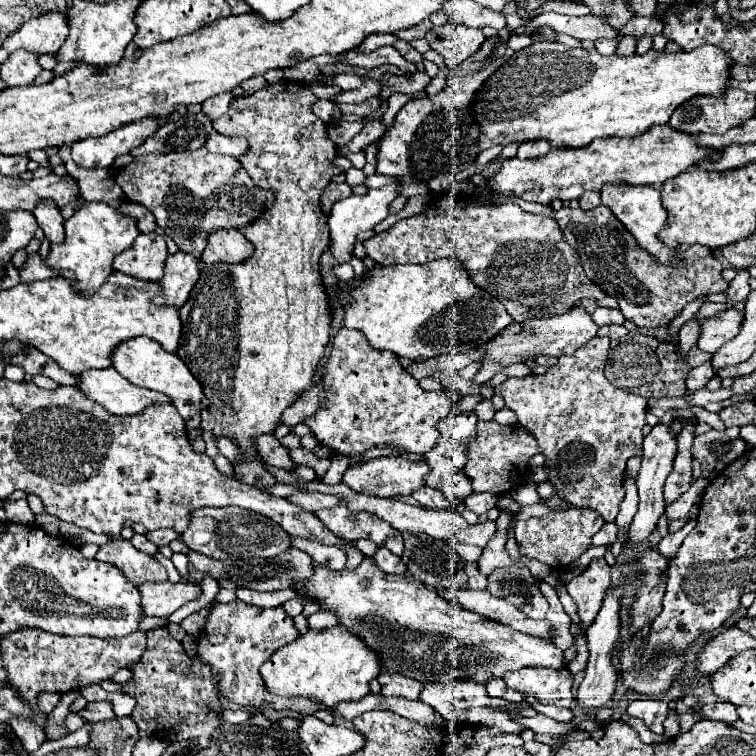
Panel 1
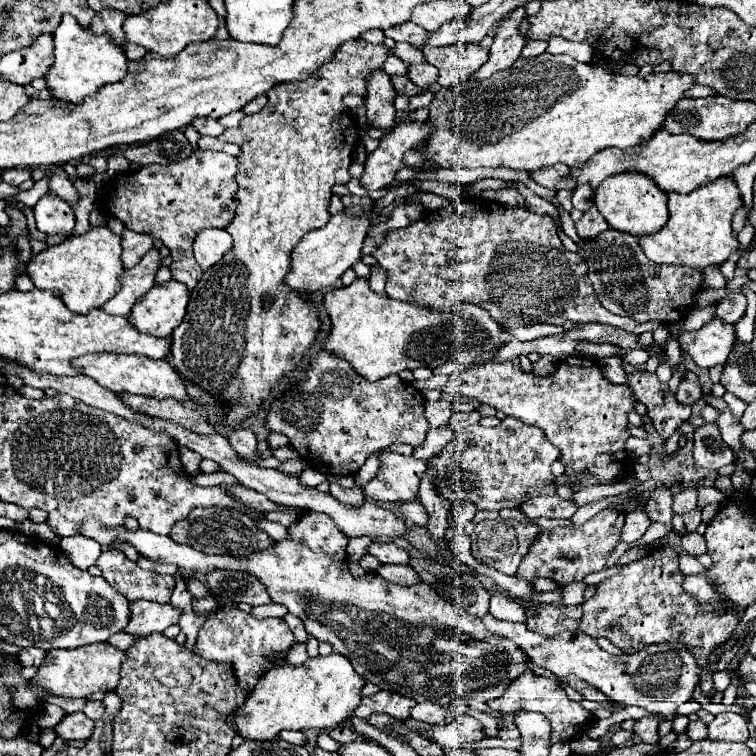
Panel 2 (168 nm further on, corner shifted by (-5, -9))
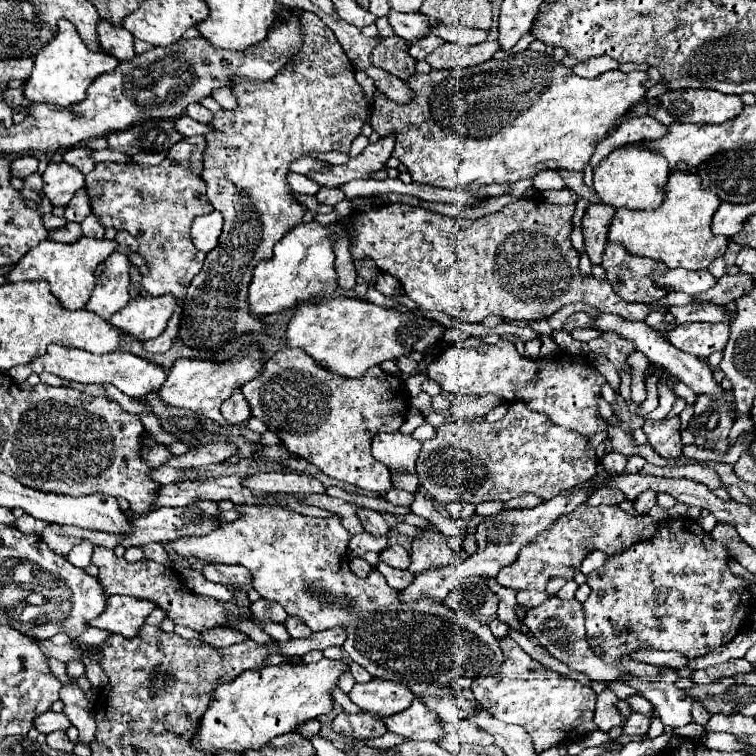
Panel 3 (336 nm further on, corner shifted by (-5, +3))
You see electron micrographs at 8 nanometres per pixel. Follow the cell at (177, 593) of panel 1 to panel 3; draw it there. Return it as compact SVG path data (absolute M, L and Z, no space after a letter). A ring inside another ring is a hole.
M111 596L107 610L89 622L89 626L109 630L113 634L135 636L145 624L147 616L155 610L155 604L149 600L137 600L135 596Z

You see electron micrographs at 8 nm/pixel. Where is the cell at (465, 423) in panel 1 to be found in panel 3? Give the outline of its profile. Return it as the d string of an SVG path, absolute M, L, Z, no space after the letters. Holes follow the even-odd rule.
M427 522L429 528L419 528L421 536L413 538L411 544L411 566L409 570L413 574L419 574L427 568L433 566L445 566L445 564L455 564L457 556L449 548L445 534L431 522Z

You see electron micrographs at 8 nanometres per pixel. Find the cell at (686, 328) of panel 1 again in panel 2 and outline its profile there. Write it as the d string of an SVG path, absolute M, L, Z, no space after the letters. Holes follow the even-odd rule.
M689 372L689 380L683 380L681 386L679 386L679 392L677 392L677 402L681 404L695 404L699 398L701 398L701 390L699 390L699 378Z

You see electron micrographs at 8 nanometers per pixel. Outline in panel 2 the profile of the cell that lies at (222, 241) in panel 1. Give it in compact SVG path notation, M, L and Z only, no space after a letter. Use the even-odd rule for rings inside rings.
M203 230L195 236L193 242L193 252L197 264L207 270L209 266L217 264L223 254L231 248L231 236L227 230Z

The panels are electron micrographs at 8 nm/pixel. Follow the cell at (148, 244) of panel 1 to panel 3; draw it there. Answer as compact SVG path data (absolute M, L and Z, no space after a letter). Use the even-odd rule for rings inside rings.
M113 252L105 260L103 272L85 308L99 314L105 320L109 320L117 310L121 310L131 300L129 268L131 268L129 258L123 252Z

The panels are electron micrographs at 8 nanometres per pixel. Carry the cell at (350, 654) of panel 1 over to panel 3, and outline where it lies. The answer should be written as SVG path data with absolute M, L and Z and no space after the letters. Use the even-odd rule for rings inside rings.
M321 658L317 664L279 664L243 672L213 692L193 746L205 752L217 752L221 748L233 752L261 748L271 738L293 732L297 724L329 714L335 708L333 690L347 670L349 664L345 660Z

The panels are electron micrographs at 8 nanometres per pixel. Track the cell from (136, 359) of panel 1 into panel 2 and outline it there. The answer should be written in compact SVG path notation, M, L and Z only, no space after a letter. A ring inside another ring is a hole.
M93 354L93 356L81 356L71 360L71 366L77 368L83 376L93 378L103 388L109 388L113 392L125 392L125 394L143 394L151 398L165 398L173 396L175 400L185 400L187 390L179 378L179 374L173 370L173 366L167 360L149 360L145 356L113 356L113 354Z

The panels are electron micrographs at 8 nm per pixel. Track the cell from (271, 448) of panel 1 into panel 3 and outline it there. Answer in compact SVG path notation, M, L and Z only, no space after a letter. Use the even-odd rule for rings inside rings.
M233 392L233 396L221 404L221 416L229 424L235 424L235 426L249 420L251 414L249 414L249 404L247 404L245 396L241 392Z

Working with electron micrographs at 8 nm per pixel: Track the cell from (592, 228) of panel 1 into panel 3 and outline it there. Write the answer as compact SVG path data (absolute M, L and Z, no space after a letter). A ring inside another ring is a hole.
M607 240L603 262L607 282L613 286L617 296L627 302L657 302L667 296L667 288L659 286L653 276L665 274L669 268L657 260L645 260L641 256L629 256L623 244L613 244Z

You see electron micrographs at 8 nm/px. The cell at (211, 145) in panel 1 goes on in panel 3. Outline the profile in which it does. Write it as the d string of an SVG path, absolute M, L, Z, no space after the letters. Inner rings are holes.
M181 116L175 120L175 128L183 134L183 136L193 136L193 134L209 134L213 132L213 128L209 124L201 124L201 122L195 122L193 118L189 116Z

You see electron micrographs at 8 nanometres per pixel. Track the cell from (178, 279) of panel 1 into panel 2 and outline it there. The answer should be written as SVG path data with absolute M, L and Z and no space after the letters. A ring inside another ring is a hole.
M175 280L153 286L129 312L127 320L133 328L143 334L151 334L157 338L171 336L173 328L181 324L185 316L185 304L189 300L189 292L183 284Z

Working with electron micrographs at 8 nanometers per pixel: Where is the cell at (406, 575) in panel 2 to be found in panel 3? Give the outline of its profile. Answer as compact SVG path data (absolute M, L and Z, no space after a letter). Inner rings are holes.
M379 562L379 564L377 564L377 570L385 576L387 584L389 584L391 588L397 588L397 590L405 590L405 588L415 580L413 572L409 572L409 570L397 570L397 568L389 568L385 562Z

